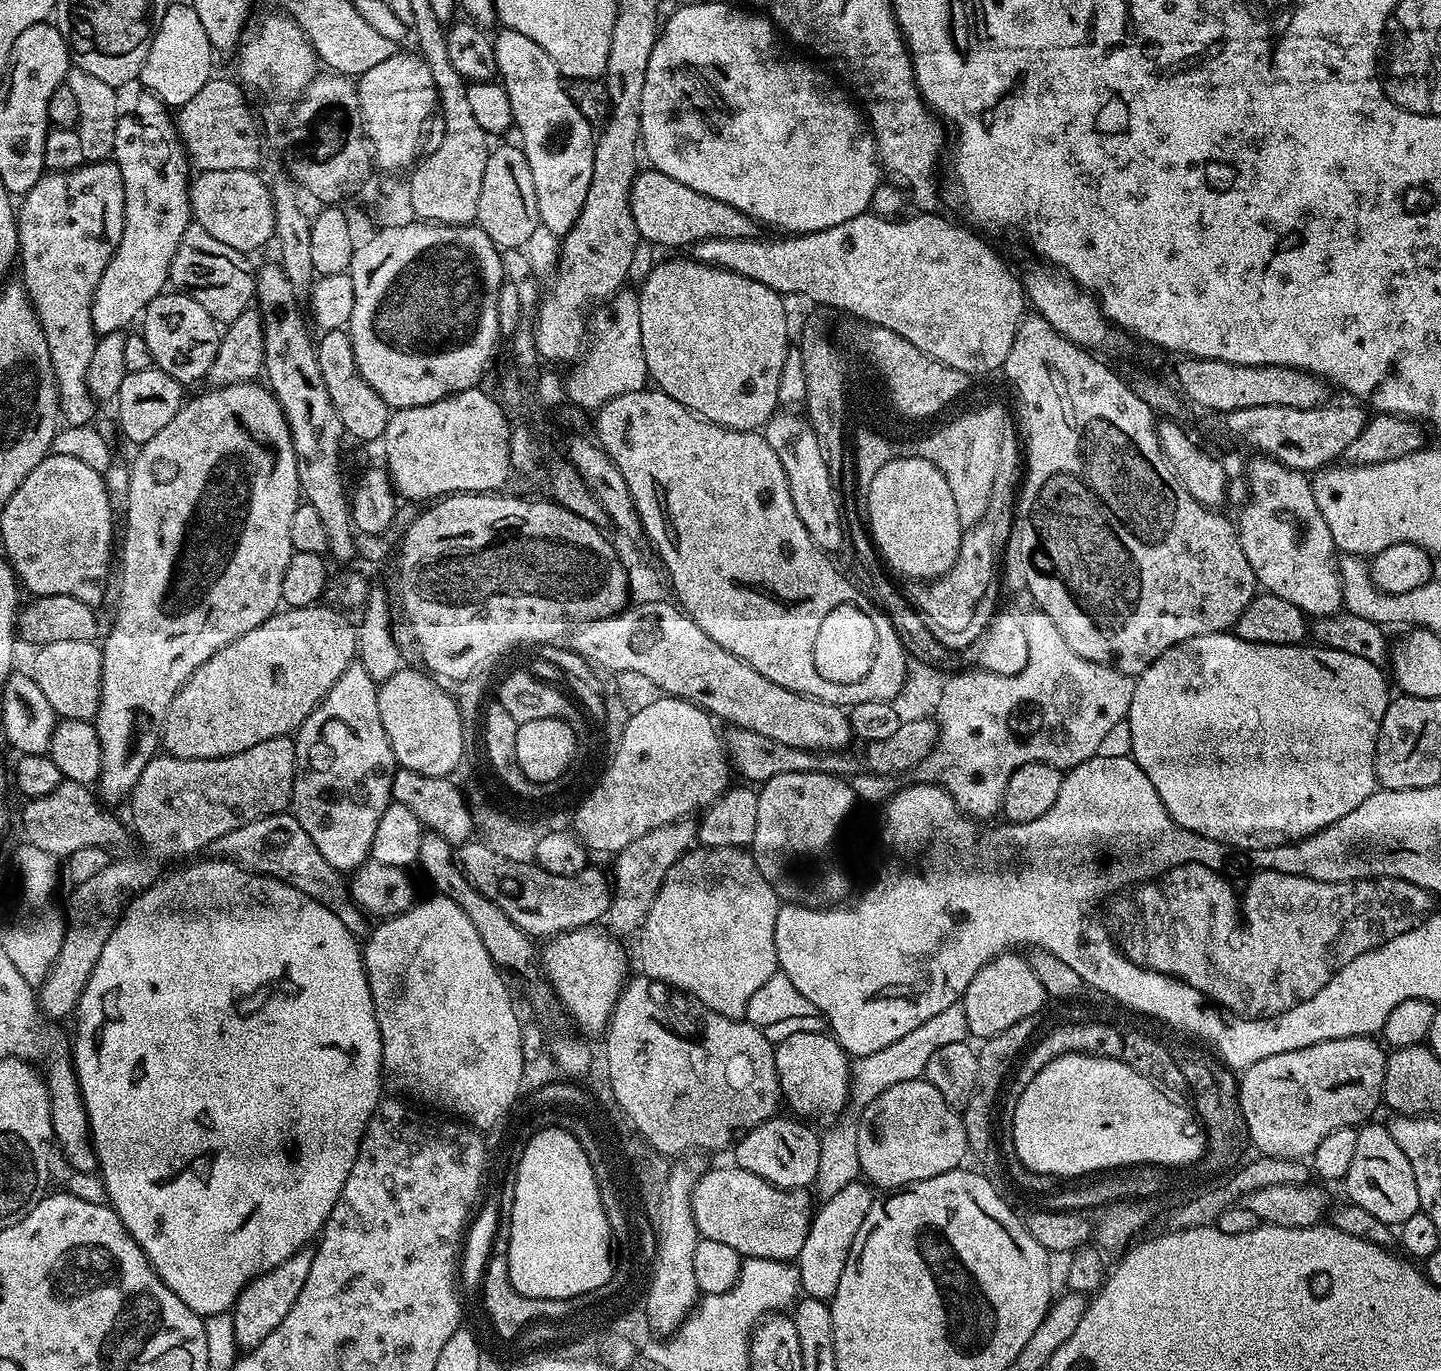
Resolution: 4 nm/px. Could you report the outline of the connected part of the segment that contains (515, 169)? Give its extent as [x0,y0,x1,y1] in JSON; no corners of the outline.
[475,144,541,249]

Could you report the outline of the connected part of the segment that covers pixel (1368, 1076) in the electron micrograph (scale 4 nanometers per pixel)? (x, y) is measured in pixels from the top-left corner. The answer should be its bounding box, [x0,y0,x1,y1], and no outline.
[1238,1036,1386,1161]

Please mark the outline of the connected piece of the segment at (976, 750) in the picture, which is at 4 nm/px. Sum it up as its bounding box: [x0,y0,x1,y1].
[914,610,1136,822]

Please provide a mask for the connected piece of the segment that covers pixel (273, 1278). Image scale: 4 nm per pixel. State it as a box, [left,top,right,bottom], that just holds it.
[230,1247,316,1349]

